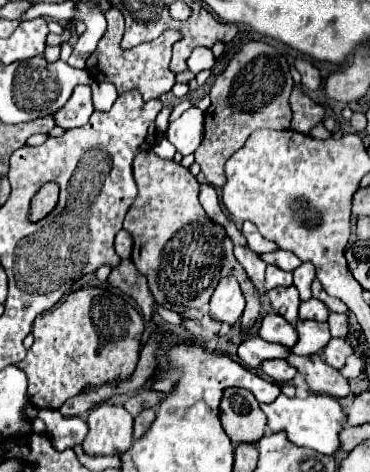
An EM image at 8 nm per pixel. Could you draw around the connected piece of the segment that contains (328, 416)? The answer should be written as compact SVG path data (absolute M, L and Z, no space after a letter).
M310 393L304 399L278 395L276 401L272 401L268 405L262 403L260 407L268 417L268 429L272 433L284 431L288 435L288 439L292 443L296 443L298 447L308 447L308 449L320 451L324 455L332 455L334 451L338 451L338 445L340 445L338 433L344 429L340 423L344 419L344 413L342 413L342 407L338 405L338 401L334 397L316 395L316 393Z

